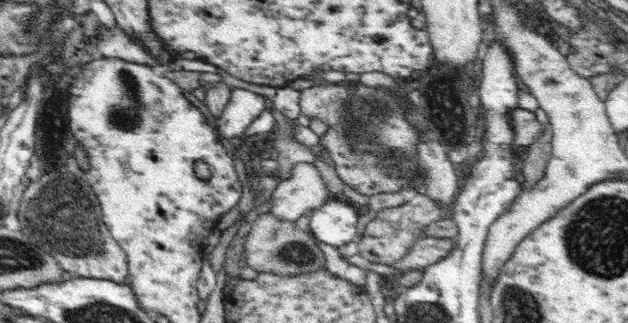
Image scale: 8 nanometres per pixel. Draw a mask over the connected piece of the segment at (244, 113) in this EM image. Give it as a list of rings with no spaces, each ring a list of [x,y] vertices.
[[[242,88],[230,90],[230,102],[217,122],[217,136],[234,139],[247,132],[248,126],[265,112],[265,97]]]

